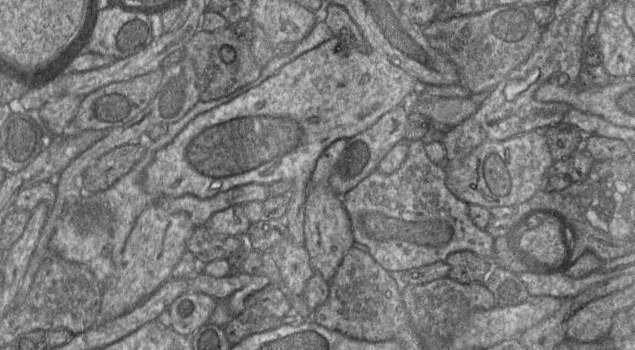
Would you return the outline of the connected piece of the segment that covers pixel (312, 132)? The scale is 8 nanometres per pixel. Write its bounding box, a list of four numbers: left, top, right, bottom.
[142,37,419,245]

